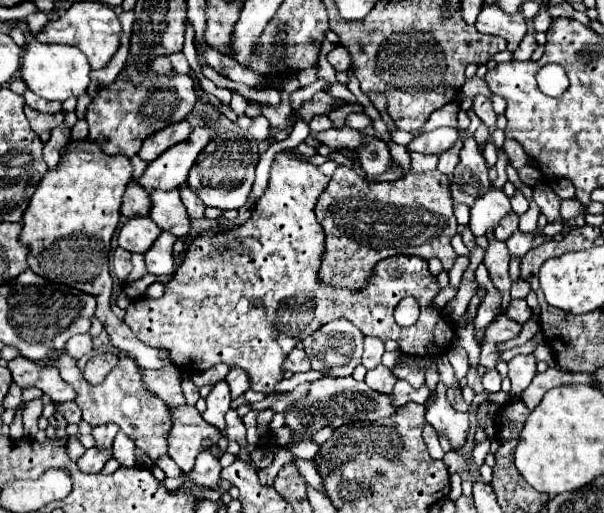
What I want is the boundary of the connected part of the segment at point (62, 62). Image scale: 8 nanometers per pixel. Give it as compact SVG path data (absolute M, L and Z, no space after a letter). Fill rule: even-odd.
M29 39L23 57L19 73L35 95L47 99L47 101L65 101L69 97L81 97L87 93L89 87L89 63L87 57L71 45L51 45L51 43L37 43L37 39Z

